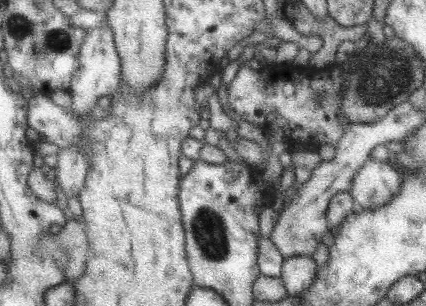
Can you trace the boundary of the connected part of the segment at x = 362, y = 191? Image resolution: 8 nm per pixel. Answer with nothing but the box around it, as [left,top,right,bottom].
[350,160,404,209]

